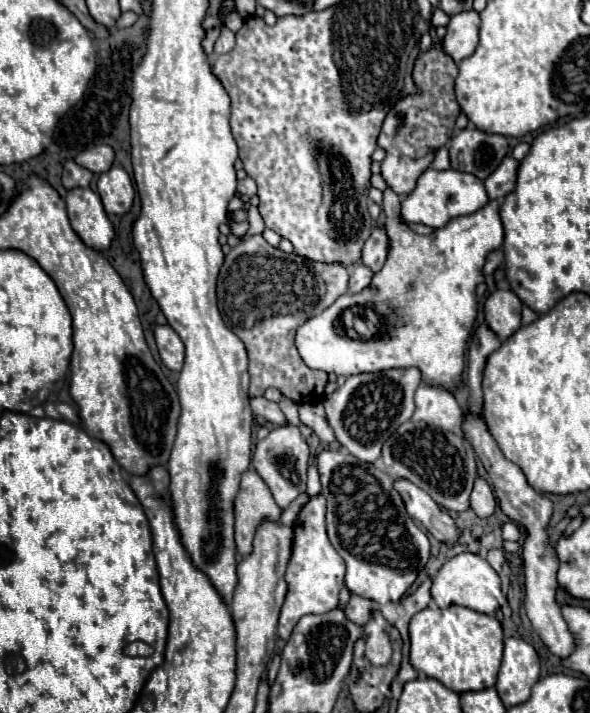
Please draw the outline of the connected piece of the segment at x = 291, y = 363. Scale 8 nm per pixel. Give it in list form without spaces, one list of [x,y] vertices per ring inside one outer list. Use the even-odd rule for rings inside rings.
[[[261,234],[247,236],[231,248],[219,272],[217,300],[227,328],[241,338],[249,354],[249,398],[263,396],[267,388],[277,388],[297,404],[323,400],[327,372],[311,370],[301,360],[295,348],[295,332],[345,294],[347,282],[349,274],[341,262],[323,264],[295,252],[285,254],[267,244]]]

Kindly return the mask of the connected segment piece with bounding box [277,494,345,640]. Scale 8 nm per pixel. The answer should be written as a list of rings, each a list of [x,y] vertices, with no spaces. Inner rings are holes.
[[[317,494],[303,506],[295,522],[291,560],[285,572],[287,594],[281,606],[281,616],[277,626],[279,638],[283,640],[289,638],[293,626],[299,622],[301,616],[311,612],[329,612],[339,606],[339,592],[343,588],[343,578],[345,578],[345,562],[329,542],[325,528],[325,512],[327,512],[327,500],[323,494]]]

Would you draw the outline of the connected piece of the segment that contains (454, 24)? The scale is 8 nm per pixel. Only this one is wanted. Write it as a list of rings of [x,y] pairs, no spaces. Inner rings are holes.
[[[475,10],[459,12],[451,16],[447,24],[447,34],[443,38],[445,52],[459,64],[463,58],[475,52],[479,44],[479,14]]]

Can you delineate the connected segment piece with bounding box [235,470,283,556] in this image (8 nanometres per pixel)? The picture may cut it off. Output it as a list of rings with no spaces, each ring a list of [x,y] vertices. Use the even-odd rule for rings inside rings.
[[[247,470],[241,478],[241,488],[235,498],[235,544],[241,556],[253,550],[253,536],[261,522],[279,522],[281,508],[275,504],[269,488],[255,470]]]

